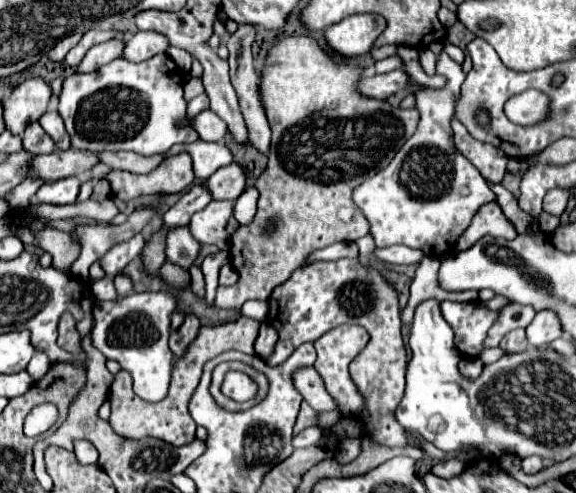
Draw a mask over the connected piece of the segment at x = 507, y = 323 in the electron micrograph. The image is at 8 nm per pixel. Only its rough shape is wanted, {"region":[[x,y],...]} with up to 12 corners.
{"region":[[509,304],[489,330],[483,348],[497,346],[505,334],[527,328],[533,308]]}

